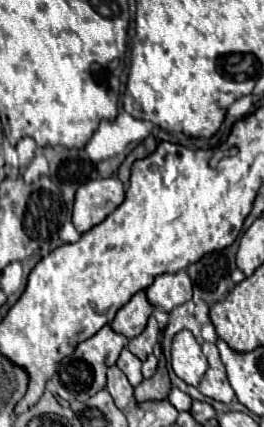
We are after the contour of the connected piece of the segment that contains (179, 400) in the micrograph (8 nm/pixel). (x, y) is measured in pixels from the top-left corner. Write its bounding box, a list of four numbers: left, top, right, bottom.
[168,387,192,411]

